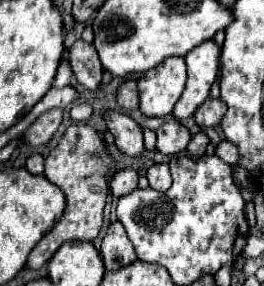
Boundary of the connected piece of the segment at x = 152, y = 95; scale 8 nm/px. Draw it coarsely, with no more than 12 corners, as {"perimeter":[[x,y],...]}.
{"perimeter":[[167,57],[139,79],[141,111],[169,115],[187,81],[185,59]]}

